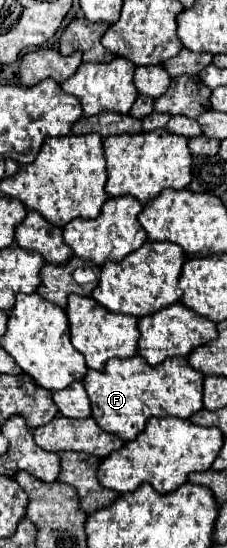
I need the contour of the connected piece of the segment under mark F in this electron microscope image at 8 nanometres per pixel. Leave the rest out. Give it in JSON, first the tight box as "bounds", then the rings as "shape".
{"bounds":[83,355,203,441],"shape":[[[139,355],[131,359],[111,359],[105,363],[103,371],[89,371],[83,385],[93,405],[91,417],[103,431],[113,433],[123,441],[135,439],[145,429],[149,417],[171,415],[189,419],[203,409],[203,373],[193,369],[185,357],[167,359],[157,367],[147,365]]]}

